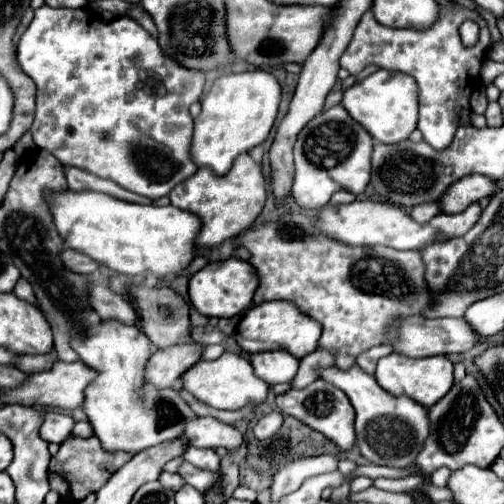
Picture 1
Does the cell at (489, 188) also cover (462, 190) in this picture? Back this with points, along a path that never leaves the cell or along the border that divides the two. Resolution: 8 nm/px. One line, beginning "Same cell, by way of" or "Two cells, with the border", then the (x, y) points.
Same cell, by way of (469, 184)

